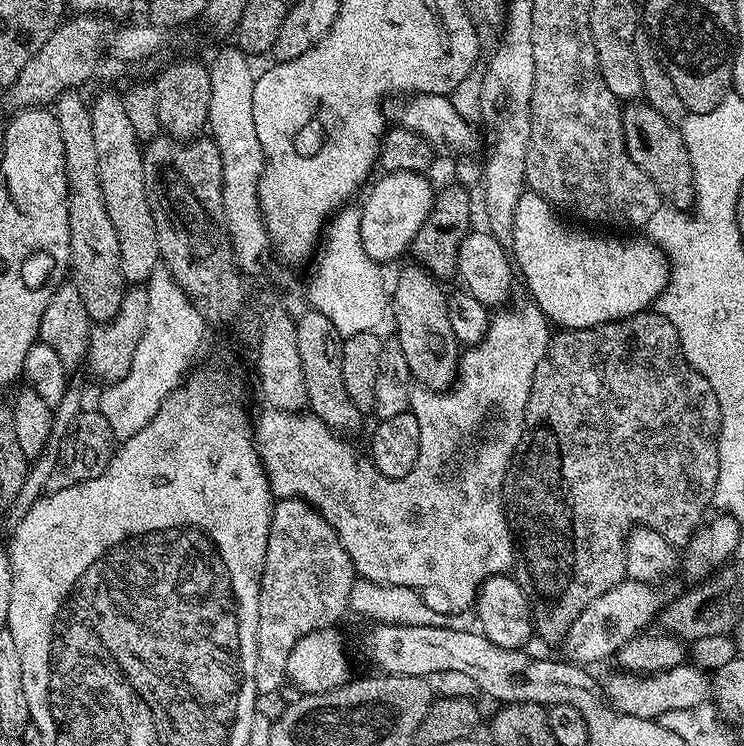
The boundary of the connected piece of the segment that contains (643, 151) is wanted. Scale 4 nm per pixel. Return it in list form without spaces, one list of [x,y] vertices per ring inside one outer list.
[[[647,102],[625,103],[620,117],[626,150],[634,166],[638,166],[638,170],[642,170],[642,174],[646,174],[650,182],[654,182],[661,197],[669,205],[691,205],[696,199],[696,191],[690,166],[690,154],[686,150],[683,131],[666,118],[662,118],[662,114],[658,114],[658,110],[651,108]]]

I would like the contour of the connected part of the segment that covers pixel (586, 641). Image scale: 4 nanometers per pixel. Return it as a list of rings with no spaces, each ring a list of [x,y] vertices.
[[[625,578],[618,586],[606,590],[602,598],[594,598],[586,610],[574,620],[574,626],[566,634],[562,642],[563,655],[569,661],[581,666],[593,666],[607,656],[615,657],[621,646],[633,636],[639,636],[651,620],[657,619],[662,608],[662,600],[656,597],[651,583],[643,580],[630,580]]]

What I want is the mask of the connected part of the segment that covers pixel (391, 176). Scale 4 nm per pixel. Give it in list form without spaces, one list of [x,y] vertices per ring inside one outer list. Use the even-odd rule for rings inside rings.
[[[384,172],[381,180],[367,189],[368,197],[362,200],[362,246],[373,262],[396,260],[407,253],[412,239],[418,234],[426,214],[430,214],[434,187],[423,172]]]

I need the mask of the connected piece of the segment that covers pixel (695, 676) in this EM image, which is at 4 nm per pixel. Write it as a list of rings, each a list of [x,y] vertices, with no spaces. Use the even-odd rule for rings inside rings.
[[[685,662],[674,666],[673,668],[665,668],[657,671],[655,674],[644,674],[648,676],[635,676],[635,671],[620,670],[617,676],[612,676],[608,680],[608,692],[606,688],[606,700],[611,707],[618,712],[625,712],[627,716],[634,718],[642,718],[643,720],[656,720],[662,714],[666,714],[666,710],[684,710],[693,708],[699,704],[705,703],[710,696],[710,680],[706,672],[691,663]]]

